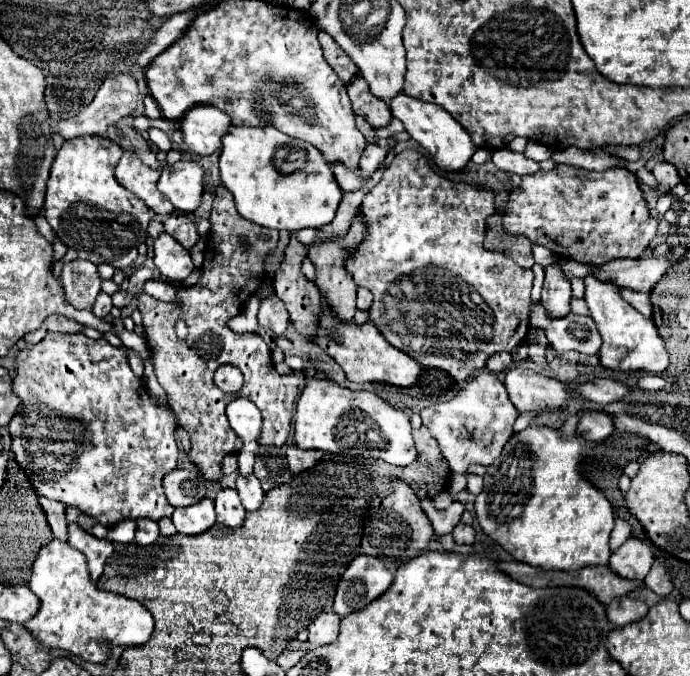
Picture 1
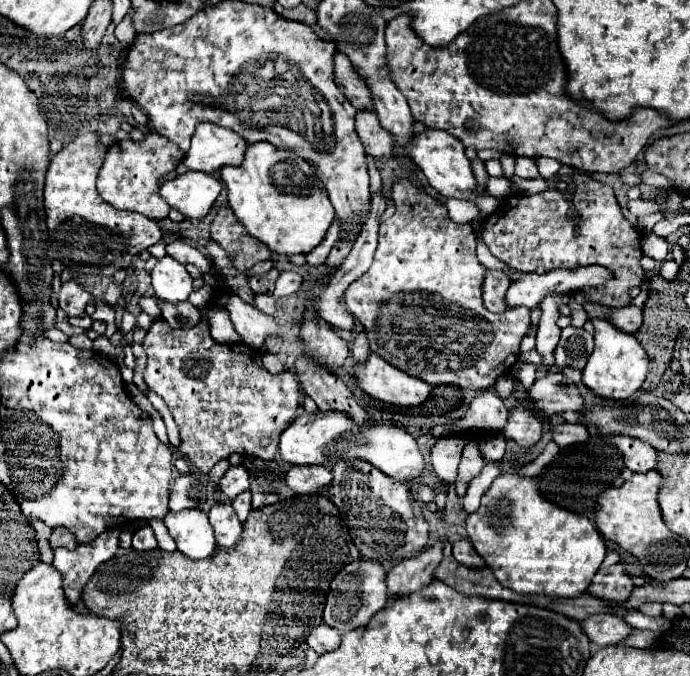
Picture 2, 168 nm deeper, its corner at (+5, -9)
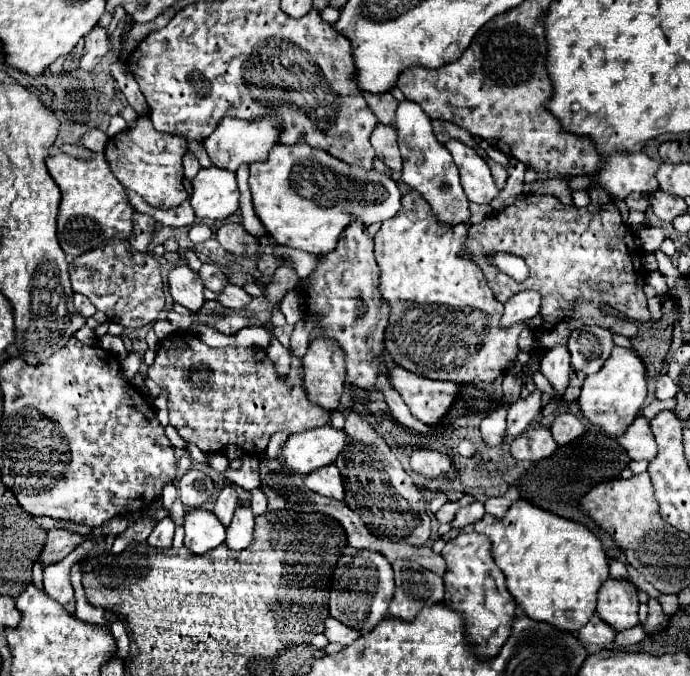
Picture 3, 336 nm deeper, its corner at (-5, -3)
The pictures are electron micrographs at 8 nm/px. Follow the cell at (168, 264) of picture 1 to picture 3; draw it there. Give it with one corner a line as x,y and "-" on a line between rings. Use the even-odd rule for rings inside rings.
177,265
169,273
169,293
175,303
187,307
191,313
197,313
203,303
203,283
199,275
189,265

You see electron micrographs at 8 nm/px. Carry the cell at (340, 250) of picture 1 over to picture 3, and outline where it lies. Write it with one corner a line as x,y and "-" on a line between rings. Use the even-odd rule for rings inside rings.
317,337
303,357
303,389
309,401
329,413
337,411
345,385
343,351
333,339

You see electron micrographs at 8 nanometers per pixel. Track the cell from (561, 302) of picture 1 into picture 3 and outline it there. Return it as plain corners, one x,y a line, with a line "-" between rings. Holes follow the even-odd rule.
555,347
551,351
545,351
541,361
541,373
553,385
553,395
561,399
569,385
569,373
571,373
567,347

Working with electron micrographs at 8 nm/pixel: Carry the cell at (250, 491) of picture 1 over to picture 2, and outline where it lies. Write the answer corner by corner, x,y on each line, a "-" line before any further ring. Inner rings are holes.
243,491
241,495
237,495
237,497
233,499
231,507
235,509
237,517
239,517
241,521
245,521
247,515
249,515
249,511
251,511
251,493
249,493
249,491

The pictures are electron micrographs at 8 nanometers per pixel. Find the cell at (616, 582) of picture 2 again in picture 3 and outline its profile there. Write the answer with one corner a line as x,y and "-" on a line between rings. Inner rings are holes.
607,579
599,591
597,615
615,631
631,629
639,623
637,619
637,591
629,581

